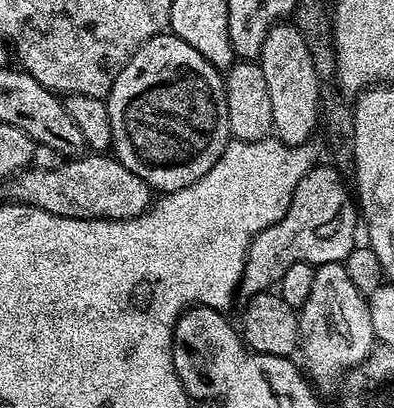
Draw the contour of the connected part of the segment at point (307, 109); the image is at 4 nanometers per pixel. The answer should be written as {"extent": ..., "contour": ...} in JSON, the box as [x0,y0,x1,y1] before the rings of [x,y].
{"extent":[257,23,321,144],"contour":[[[280,23],[267,32],[261,43],[257,63],[265,71],[265,83],[269,87],[269,103],[273,107],[274,136],[284,144],[305,142],[321,121],[321,78],[314,71],[313,58],[305,47],[305,40],[294,24]]]}

